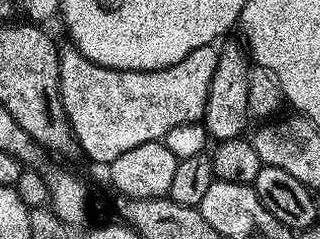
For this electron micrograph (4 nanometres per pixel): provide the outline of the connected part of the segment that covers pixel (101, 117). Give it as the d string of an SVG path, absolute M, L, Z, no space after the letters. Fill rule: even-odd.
M211 44L199 46L199 50L191 50L183 62L150 72L120 72L114 68L104 68L82 56L80 50L72 46L62 47L60 53L59 90L63 98L63 110L67 110L67 118L75 130L75 138L79 138L82 153L86 157L90 156L95 163L108 166L115 158L119 158L119 154L123 154L123 150L131 150L131 146L143 146L143 142L152 140L164 141L167 130L187 122L198 122L204 117L218 49Z

